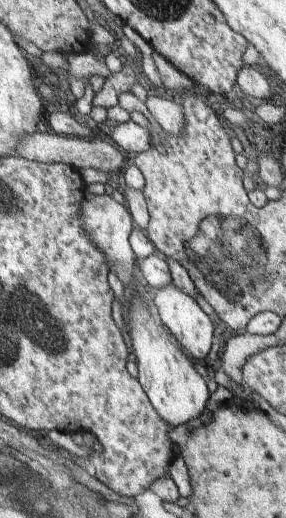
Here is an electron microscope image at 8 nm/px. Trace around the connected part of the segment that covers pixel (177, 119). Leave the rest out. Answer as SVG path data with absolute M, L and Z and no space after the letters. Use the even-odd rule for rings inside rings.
M152 94L144 103L163 131L176 136L182 132L184 113L178 100L171 101Z

